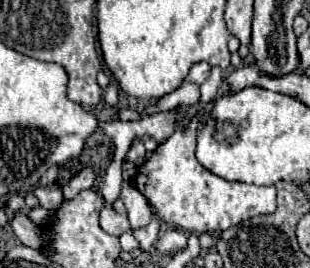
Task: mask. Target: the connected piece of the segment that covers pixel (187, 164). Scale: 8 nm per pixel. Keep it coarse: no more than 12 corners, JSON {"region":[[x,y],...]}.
{"region":[[223,83],[201,111],[137,167],[159,221],[219,233],[275,211],[275,187],[231,183],[195,159],[197,125]]}

